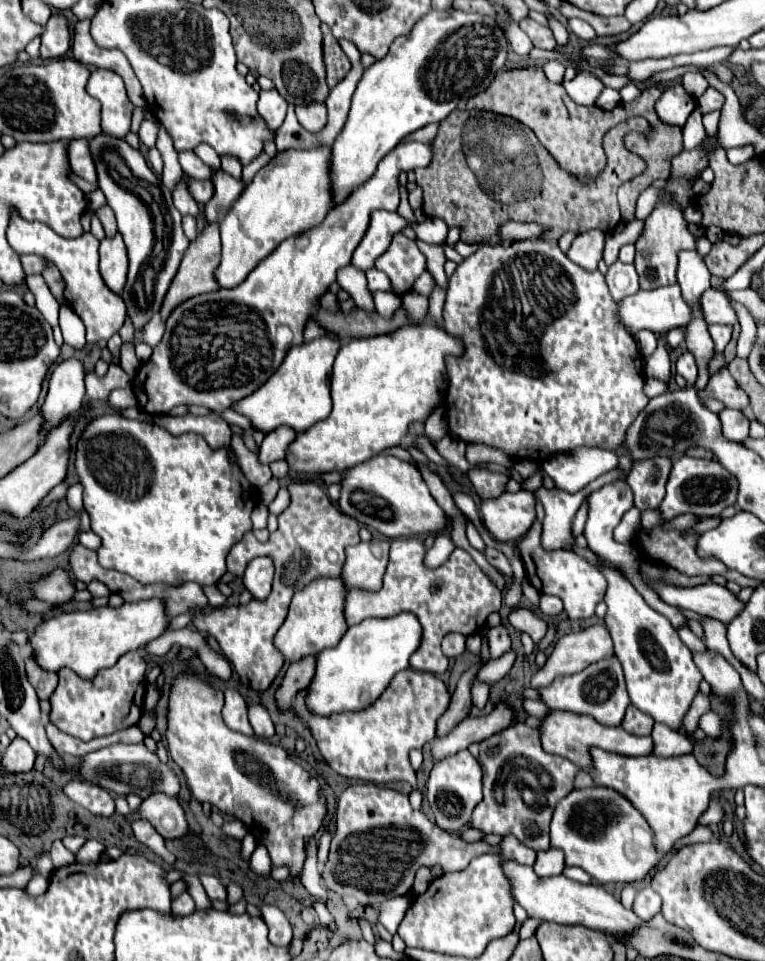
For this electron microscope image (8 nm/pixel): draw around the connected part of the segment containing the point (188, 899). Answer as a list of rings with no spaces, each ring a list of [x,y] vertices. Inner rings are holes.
[[[182,892],[180,896],[176,896],[172,900],[172,912],[174,914],[190,914],[192,908],[196,908],[196,906],[194,906],[194,900],[188,892]]]

